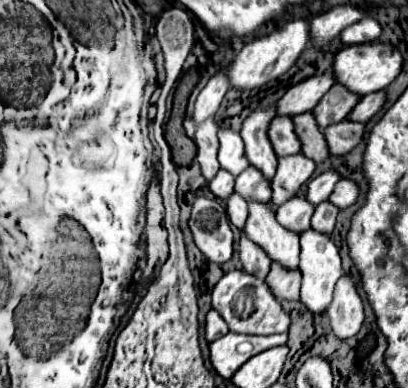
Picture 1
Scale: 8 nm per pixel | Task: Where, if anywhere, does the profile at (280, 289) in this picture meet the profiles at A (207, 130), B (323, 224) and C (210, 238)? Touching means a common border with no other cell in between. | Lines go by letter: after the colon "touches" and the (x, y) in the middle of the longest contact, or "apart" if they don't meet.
A: apart
B: apart
C: apart

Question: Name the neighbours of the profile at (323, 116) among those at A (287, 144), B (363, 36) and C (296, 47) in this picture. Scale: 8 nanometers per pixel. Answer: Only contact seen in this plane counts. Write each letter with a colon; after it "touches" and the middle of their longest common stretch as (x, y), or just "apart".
A: apart
B: apart
C: apart

